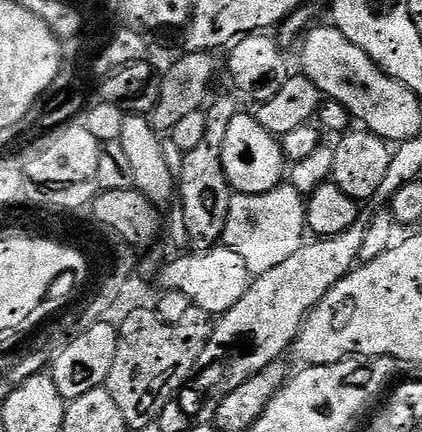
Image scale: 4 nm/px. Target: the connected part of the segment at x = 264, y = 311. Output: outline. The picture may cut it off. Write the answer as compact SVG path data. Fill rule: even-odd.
M356 221L354 225L356 228L350 226L337 236L309 239L285 261L259 273L249 283L246 294L242 294L242 298L238 298L238 302L234 302L234 306L230 306L230 310L226 310L215 321L212 333L216 335L216 344L204 347L200 361L196 364L196 372L221 363L224 351L234 347L239 340L244 343L244 353L223 365L224 377L213 388L214 396L228 396L235 388L242 386L242 382L277 363L281 359L280 355L295 345L296 335L300 333L309 312L343 276L349 275L357 267L366 229L360 228Z

